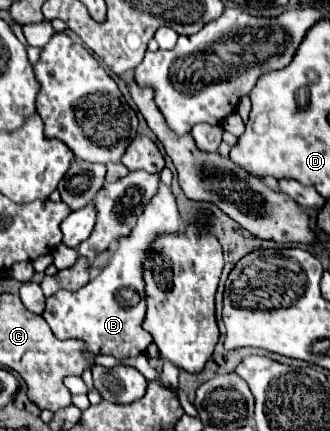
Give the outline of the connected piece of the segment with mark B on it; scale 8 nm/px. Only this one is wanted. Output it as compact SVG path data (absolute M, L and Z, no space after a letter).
M160 183L158 195L146 205L140 215L134 233L118 241L118 249L112 255L112 261L102 269L98 277L88 281L76 293L58 291L54 297L46 299L46 309L42 317L50 325L52 333L58 339L82 339L86 357L112 355L122 361L126 357L138 357L146 353L146 347L152 343L152 335L142 329L146 315L146 295L142 281L142 263L148 257L150 243L158 233L174 233L180 229L180 215L172 191Z

